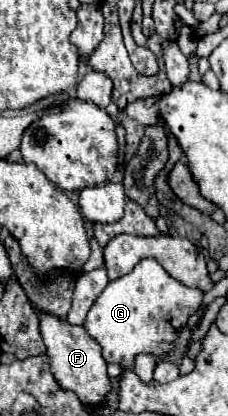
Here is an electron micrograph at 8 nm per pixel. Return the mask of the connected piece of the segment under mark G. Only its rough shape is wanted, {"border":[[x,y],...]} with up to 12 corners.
{"border":[[155,259],[109,281],[85,329],[107,363],[169,353],[203,293]]}

